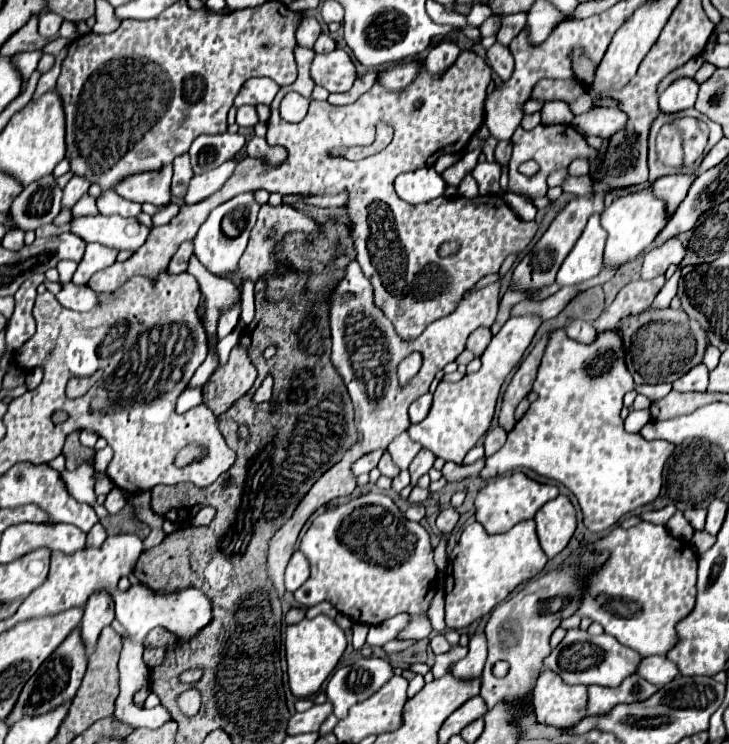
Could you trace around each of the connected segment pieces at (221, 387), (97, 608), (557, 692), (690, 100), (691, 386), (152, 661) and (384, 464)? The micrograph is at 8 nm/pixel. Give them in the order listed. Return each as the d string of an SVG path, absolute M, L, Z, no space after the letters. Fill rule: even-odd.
M235 346L227 366L217 368L203 386L203 404L219 416L253 386L255 378L257 370L249 360L247 350L243 346Z
M107 592L93 594L85 604L85 616L81 622L81 638L87 654L93 652L97 638L105 626L109 626L115 618L113 598Z
M545 668L535 686L535 712L543 724L571 728L587 714L587 688L569 686Z
M677 78L669 84L669 88L659 96L659 108L663 112L679 112L691 108L697 98L699 84L693 78Z
M705 364L693 366L683 378L673 382L673 388L679 390L679 392L691 392L691 390L703 392L707 388L707 368L705 368Z
M147 648L143 652L143 662L149 666L149 668L155 668L163 662L163 656L165 656L165 650L163 648Z
M385 452L383 456L381 456L381 460L379 460L379 464L377 464L377 468L379 468L379 472L383 474L383 476L387 476L387 478L395 478L401 470L391 462L391 456L389 456L389 452Z

